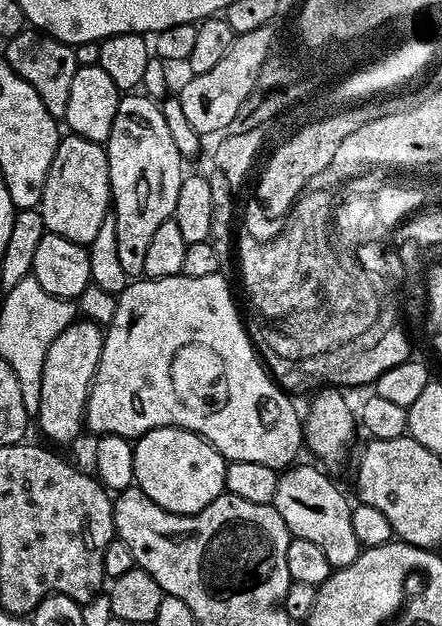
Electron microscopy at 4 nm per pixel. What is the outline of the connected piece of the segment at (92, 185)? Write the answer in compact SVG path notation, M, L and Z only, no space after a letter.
M74 135L64 136L53 155L53 163L49 167L49 175L45 179L45 191L38 208L47 232L61 235L78 245L90 246L97 231L101 231L101 223L105 223L111 208L111 184L106 148L98 141L90 141Z

